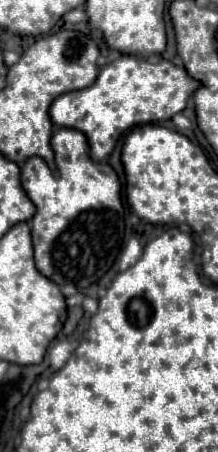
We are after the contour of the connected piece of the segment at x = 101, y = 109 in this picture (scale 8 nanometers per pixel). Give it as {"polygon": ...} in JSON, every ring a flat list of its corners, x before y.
{"polygon":[[119,56,99,70,93,86,61,94,49,108,51,122,63,128,75,128,87,136,89,156,99,162,115,148,117,140,137,124,169,120,187,106,187,98,197,90,199,82,189,78,185,68,167,60,157,64,139,56]]}

